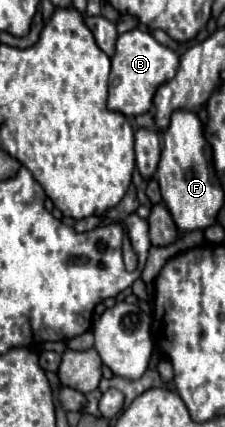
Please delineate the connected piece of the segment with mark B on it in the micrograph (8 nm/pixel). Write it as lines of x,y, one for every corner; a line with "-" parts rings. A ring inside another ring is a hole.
132,29
122,33
116,41
116,53
112,57
108,109
120,111
126,117
144,115
152,107
156,89
176,75
178,61
180,61
180,55
174,49
160,45
148,31

